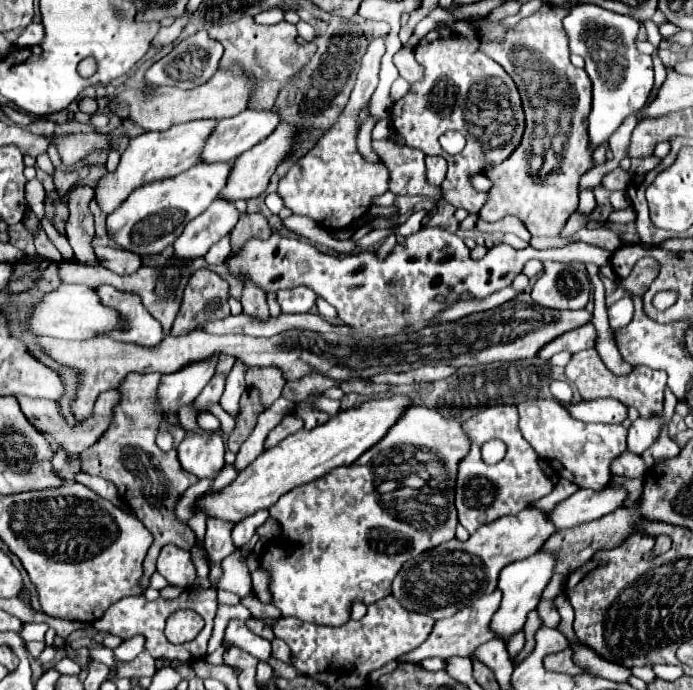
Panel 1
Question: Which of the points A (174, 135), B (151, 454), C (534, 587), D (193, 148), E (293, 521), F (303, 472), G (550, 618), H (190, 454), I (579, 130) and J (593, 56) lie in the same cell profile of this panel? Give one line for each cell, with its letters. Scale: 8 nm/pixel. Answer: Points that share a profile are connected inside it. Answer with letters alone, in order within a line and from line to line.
A D
B
C
E
F
G
H
I
J

